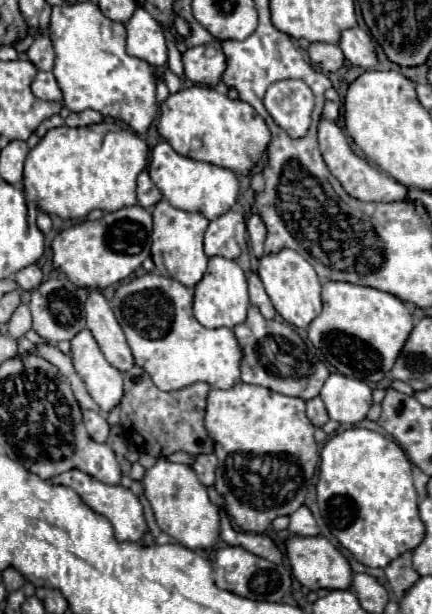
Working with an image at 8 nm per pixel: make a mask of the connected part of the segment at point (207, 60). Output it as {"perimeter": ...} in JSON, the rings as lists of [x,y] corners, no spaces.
{"perimeter":[[[213,40],[209,44],[189,48],[183,54],[183,66],[185,66],[185,78],[189,82],[209,88],[215,88],[221,82],[221,76],[227,68],[221,44],[215,46]]]}

